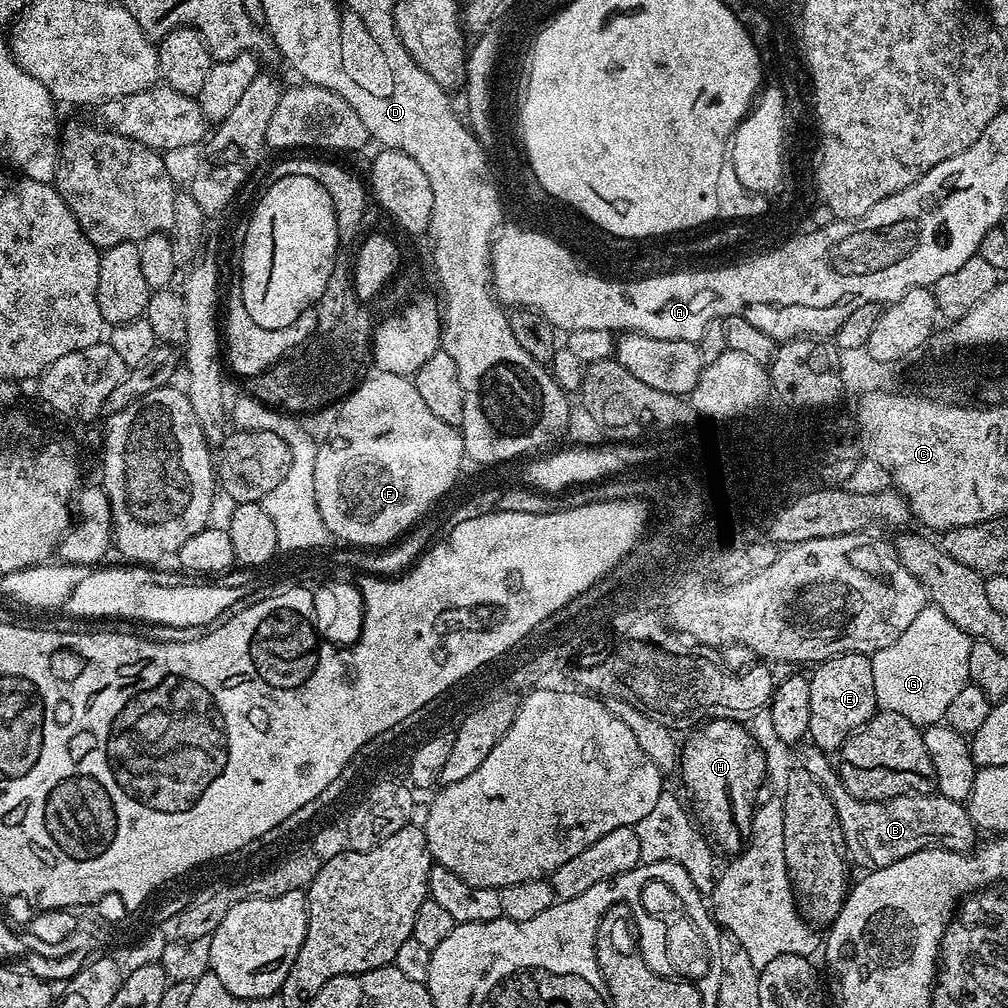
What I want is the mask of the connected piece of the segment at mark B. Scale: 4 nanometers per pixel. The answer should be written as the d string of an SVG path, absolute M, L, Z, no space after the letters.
M811 742L805 743L798 752L799 767L810 774L810 778L818 781L826 790L830 802L834 802L834 810L842 826L844 847L849 857L858 855L861 848L868 855L871 867L878 869L890 866L902 858L912 858L914 854L927 848L967 854L977 847L978 829L961 801L939 794L896 796L892 800L859 800L854 798L854 794L850 794L850 790L846 790L840 780L839 771L834 764L832 768L828 760L831 760L829 753L823 752L817 744Z

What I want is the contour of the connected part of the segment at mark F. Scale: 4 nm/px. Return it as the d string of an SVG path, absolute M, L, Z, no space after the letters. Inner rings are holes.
M377 371L376 376L369 375L361 379L355 389L348 393L346 399L339 405L340 417L332 428L325 444L321 443L316 450L316 462L314 464L314 494L318 502L318 510L322 514L322 520L326 522L329 533L336 536L348 546L388 546L401 539L419 521L419 516L431 506L435 500L440 500L452 488L456 475L460 472L460 463L466 460L464 451L464 437L453 425L447 424L422 402L422 394L418 394L415 383L407 376L399 376L393 372Z

